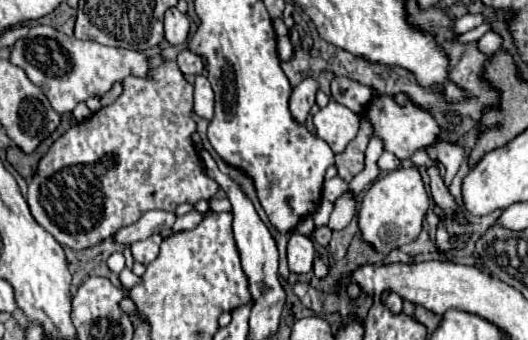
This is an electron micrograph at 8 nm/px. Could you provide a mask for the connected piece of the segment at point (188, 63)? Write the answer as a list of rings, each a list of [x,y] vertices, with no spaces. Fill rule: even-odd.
[[[184,50],[178,54],[178,66],[184,74],[202,74],[202,70],[204,70],[202,58],[190,50]]]

